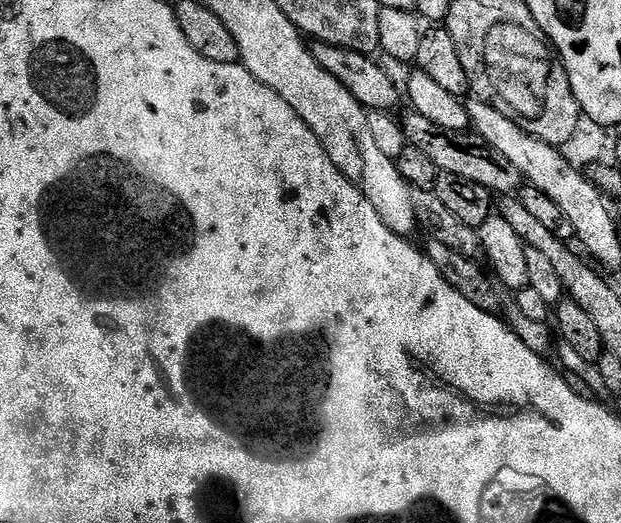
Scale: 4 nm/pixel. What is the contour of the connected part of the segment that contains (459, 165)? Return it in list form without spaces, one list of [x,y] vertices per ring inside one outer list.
[[[408,111],[407,117],[402,117],[403,133],[410,147],[421,150],[431,159],[433,166],[437,166],[440,172],[457,174],[461,178],[469,178],[469,182],[477,182],[477,186],[485,186],[493,194],[518,193],[524,183],[524,177],[513,166],[509,159],[505,158],[500,151],[478,135],[474,130],[458,132],[457,130],[442,129],[434,122],[429,122],[424,115]]]

